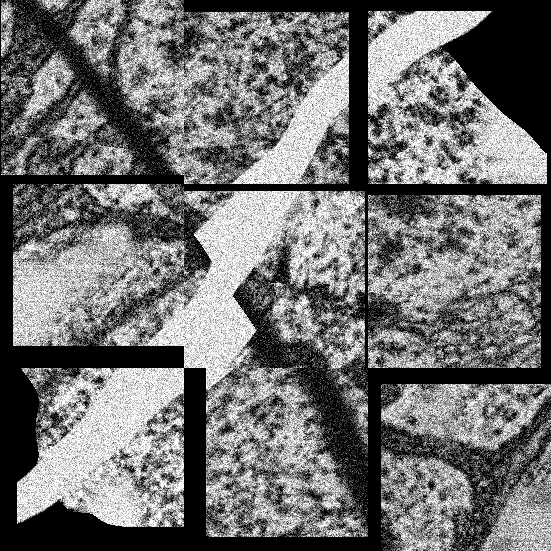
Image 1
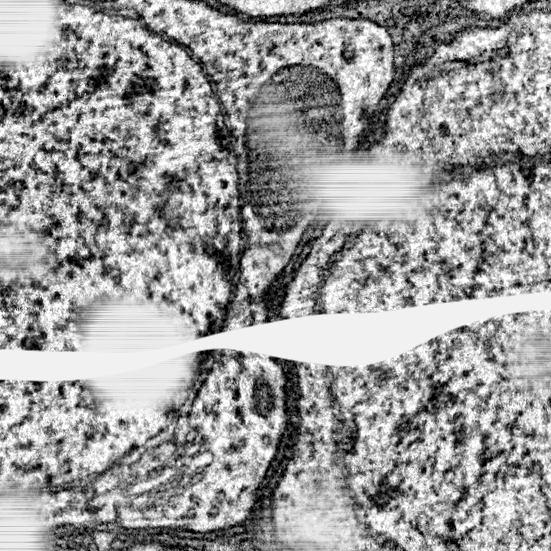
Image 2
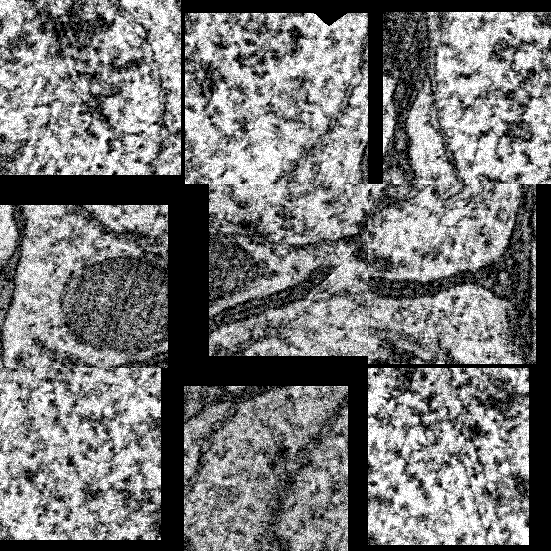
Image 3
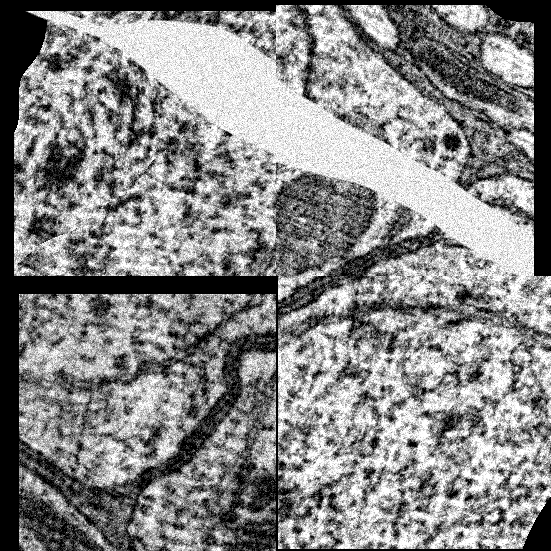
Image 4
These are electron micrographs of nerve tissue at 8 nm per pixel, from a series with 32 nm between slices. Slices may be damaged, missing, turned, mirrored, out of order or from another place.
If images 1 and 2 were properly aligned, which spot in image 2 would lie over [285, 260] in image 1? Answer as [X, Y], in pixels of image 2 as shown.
[213, 257]

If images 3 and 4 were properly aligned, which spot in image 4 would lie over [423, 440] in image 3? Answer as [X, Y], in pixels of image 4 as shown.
[144, 150]

